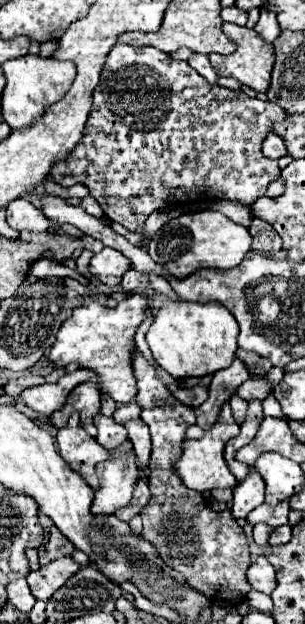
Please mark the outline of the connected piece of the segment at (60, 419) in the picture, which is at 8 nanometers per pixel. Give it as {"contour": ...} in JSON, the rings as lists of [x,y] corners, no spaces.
{"contour":[[[87,381],[83,385],[77,385],[71,391],[71,395],[67,397],[67,403],[51,415],[51,421],[55,423],[55,427],[61,429],[61,427],[67,425],[67,419],[73,411],[81,413],[83,427],[95,437],[97,431],[93,427],[93,415],[99,413],[99,389],[97,389],[95,381]]]}

